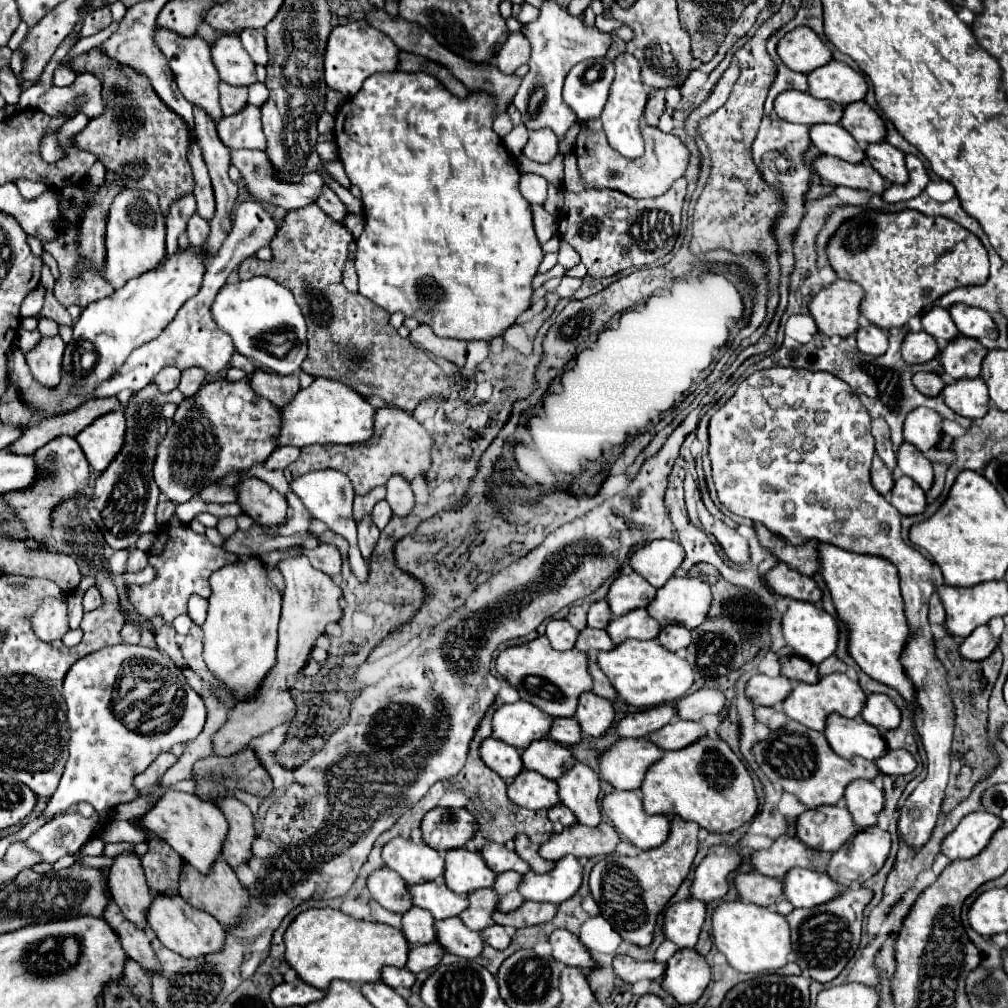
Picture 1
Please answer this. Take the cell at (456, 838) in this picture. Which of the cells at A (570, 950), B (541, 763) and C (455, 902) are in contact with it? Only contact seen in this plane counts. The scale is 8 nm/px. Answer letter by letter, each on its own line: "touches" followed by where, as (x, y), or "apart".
A: apart
B: apart
C: apart

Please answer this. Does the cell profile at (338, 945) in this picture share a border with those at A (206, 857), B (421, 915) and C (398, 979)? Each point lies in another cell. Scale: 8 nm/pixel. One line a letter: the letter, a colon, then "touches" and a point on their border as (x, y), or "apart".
A: apart
B: touches (405, 937)
C: touches (391, 966)

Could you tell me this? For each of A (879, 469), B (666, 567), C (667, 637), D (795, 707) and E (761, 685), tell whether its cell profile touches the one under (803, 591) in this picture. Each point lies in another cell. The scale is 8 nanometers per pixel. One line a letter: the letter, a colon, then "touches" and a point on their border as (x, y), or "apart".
A: apart
B: apart
C: apart
D: apart
E: apart

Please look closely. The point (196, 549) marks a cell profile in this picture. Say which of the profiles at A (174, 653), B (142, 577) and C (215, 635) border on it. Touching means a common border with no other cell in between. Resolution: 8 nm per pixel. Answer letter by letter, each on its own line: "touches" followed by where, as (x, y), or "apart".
A: touches (162, 619)
B: touches (149, 581)
C: touches (215, 571)

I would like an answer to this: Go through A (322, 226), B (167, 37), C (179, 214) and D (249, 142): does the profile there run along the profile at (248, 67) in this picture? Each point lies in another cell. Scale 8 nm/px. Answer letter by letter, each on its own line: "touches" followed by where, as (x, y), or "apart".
A: apart
B: touches (214, 63)
C: apart
D: apart

